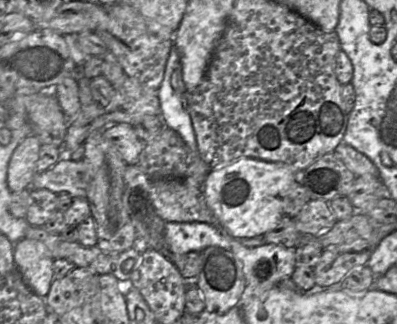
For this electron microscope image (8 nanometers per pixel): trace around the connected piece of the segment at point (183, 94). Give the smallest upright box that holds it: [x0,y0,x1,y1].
[158,47,198,151]

